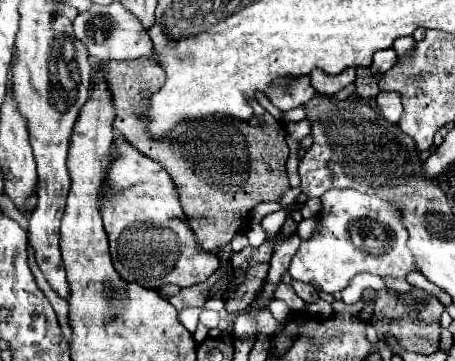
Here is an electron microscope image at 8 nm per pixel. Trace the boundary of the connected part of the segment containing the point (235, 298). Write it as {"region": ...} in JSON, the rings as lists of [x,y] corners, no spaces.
{"region":[[[286,219],[282,229],[270,241],[262,243],[260,247],[246,247],[232,255],[230,263],[236,277],[236,289],[232,289],[232,293],[228,295],[226,301],[228,313],[236,313],[254,303],[256,295],[262,291],[262,285],[266,281],[276,243],[280,243],[282,239],[290,239],[294,233],[296,223],[292,219]]]}

